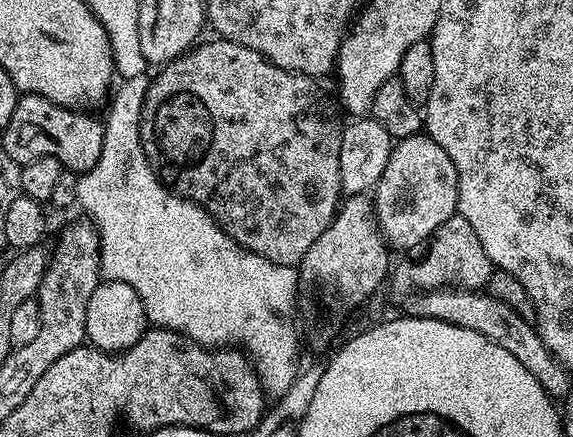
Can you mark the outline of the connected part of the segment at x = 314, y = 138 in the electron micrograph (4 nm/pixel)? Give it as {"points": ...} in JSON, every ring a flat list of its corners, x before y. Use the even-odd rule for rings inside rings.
{"points":[[214,38,214,43,201,41,192,49,172,59,160,68,156,76,152,76,149,88,145,94,145,104,141,110,141,144,145,150,149,164,157,178,177,195,189,199,192,203,200,203,205,210,216,219,217,224,225,230,240,247,245,247,251,253,259,253,267,257,267,261,275,261,288,267,300,264,303,253,323,237,325,230,331,225,333,216,337,214,342,202,341,178,339,177,339,149,341,148,341,133,343,122,337,116,338,108,321,92,316,78,300,75,294,71,283,69,260,55,255,49,247,49,230,39]]}

